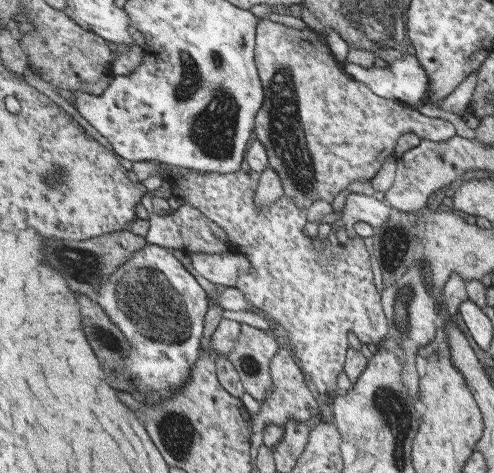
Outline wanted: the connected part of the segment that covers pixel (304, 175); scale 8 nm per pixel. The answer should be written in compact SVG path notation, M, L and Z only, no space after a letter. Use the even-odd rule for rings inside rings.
M265 18L256 24L256 45L253 61L264 89L264 101L255 120L256 139L264 147L267 165L280 178L283 195L290 198L296 207L306 209L314 201L331 203L334 197L345 190L350 181L372 179L386 157L394 151L394 143L402 133L414 133L420 139L440 142L455 135L452 123L444 119L424 117L410 106L384 99L372 93L364 85L344 75L338 63L328 53L328 47L310 33L309 29L292 29Z

